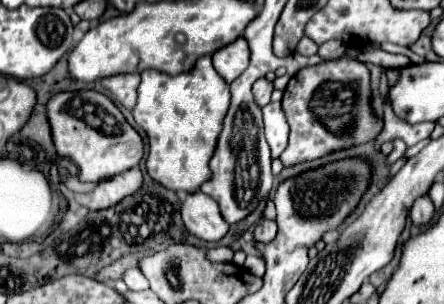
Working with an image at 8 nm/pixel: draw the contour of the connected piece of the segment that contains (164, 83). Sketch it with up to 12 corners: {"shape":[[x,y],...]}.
{"shape":[[210,56],[144,70],[132,116],[146,170],[192,194],[230,106]]}

